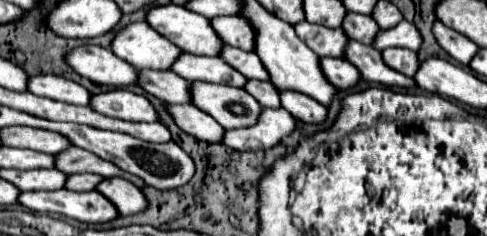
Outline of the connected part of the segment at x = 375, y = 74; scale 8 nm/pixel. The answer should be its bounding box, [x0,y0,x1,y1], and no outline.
[343,39,415,87]

